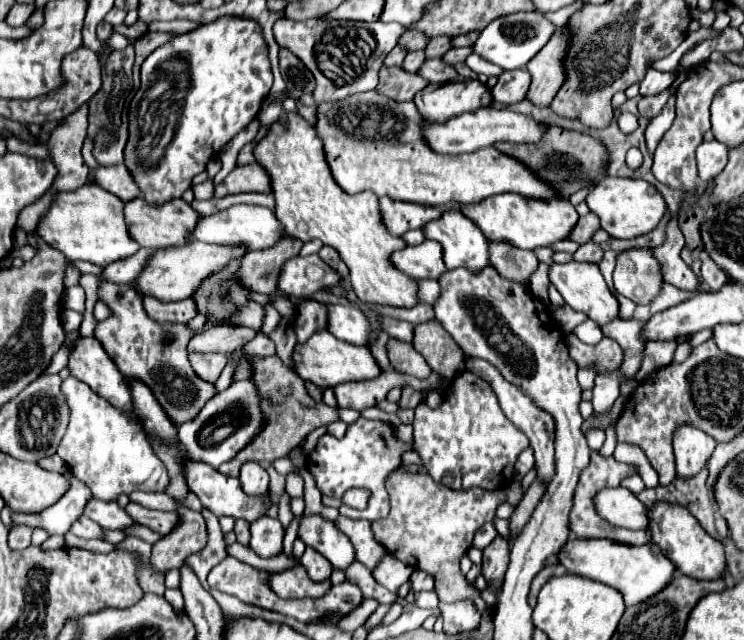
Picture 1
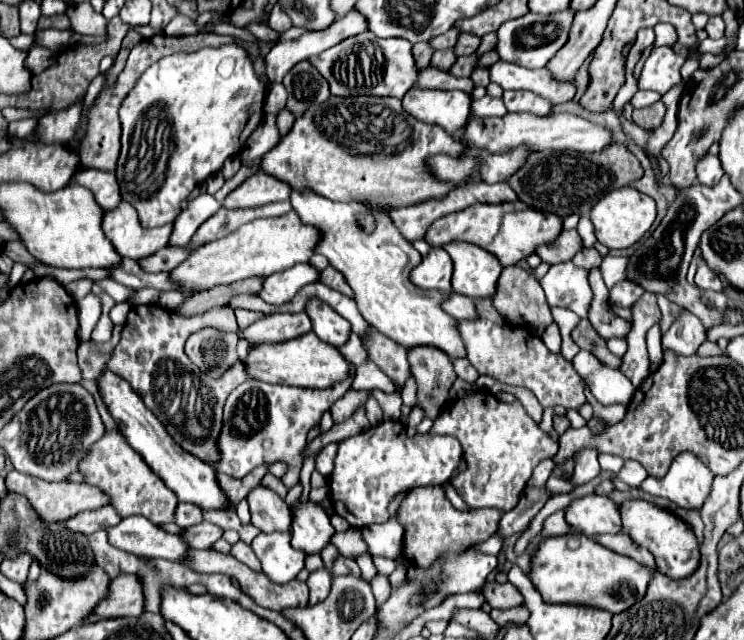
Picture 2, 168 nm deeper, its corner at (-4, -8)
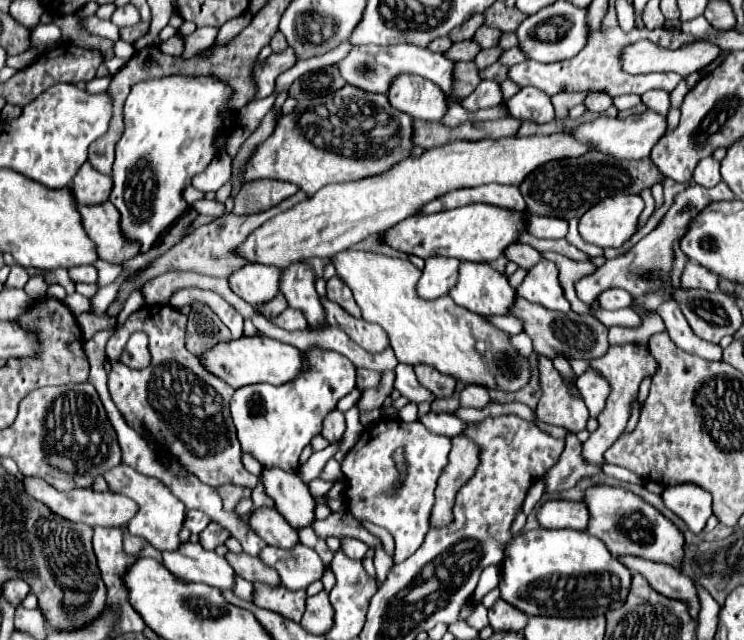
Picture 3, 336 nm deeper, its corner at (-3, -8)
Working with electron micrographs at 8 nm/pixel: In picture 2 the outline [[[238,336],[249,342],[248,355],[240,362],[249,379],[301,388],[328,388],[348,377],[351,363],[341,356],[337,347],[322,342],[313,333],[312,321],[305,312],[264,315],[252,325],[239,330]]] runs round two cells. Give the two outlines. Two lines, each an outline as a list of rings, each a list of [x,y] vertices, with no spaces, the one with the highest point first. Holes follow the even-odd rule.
[[[305,312],[264,315],[252,325],[239,330],[240,339],[247,339],[249,347],[263,343],[277,343],[298,338],[312,331],[312,321]]]
[[[313,331],[284,342],[263,343],[249,347],[244,365],[249,379],[267,384],[288,385],[301,388],[328,388],[348,377],[348,360],[338,352],[337,347],[322,342]]]

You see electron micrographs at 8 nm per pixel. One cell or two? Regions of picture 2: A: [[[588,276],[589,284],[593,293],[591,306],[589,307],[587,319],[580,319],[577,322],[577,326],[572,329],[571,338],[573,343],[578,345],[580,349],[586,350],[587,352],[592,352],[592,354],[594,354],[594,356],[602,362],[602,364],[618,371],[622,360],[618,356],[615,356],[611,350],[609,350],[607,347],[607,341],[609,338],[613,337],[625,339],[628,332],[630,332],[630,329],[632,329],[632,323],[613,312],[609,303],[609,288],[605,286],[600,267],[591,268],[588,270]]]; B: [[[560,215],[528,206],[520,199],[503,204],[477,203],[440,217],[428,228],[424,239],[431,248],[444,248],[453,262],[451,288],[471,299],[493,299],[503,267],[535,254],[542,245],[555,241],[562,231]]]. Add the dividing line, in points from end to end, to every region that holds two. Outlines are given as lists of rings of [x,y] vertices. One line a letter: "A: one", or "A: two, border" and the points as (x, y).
A: two, border (586, 319), (595, 330), (607, 340)
B: two, border (442, 246), (451, 241), (465, 241), (482, 247), (491, 253), (503, 266)

